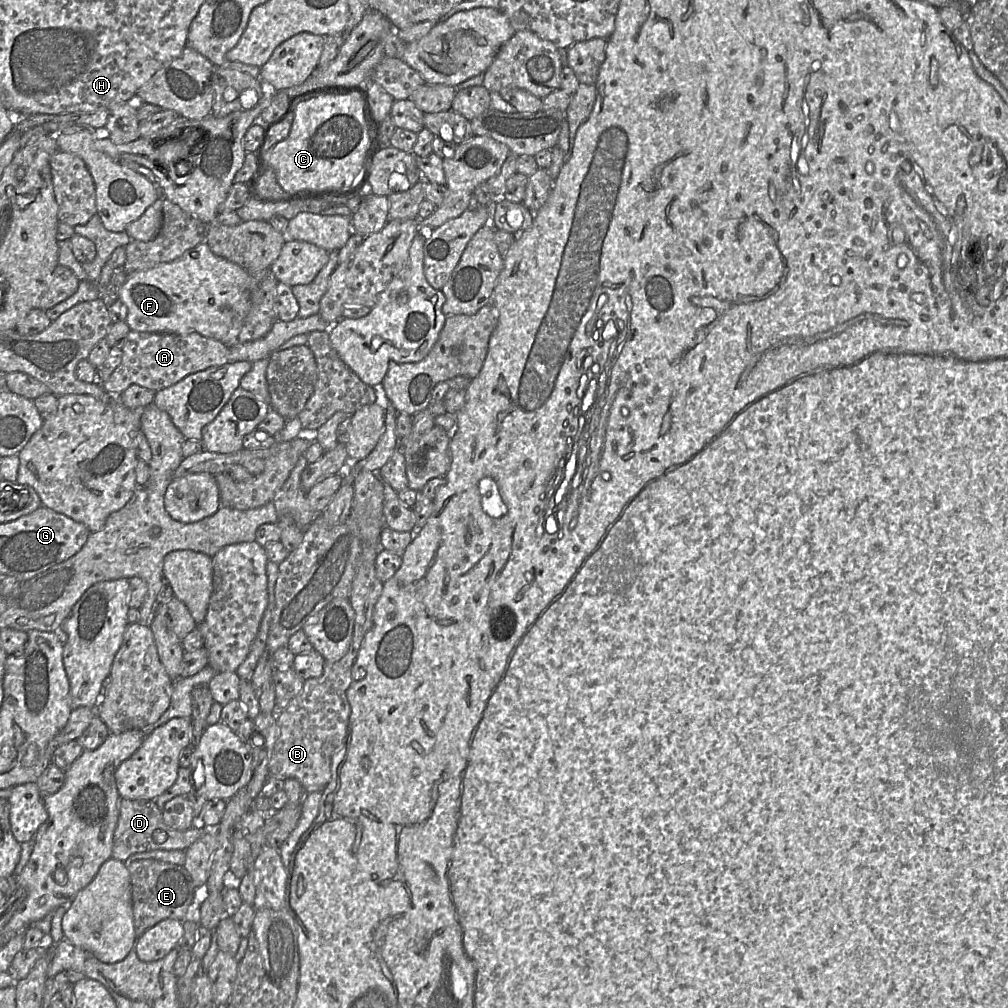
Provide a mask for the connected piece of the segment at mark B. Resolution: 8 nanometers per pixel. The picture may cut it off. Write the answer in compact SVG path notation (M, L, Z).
M326 661L323 674L304 681L302 691L276 717L278 739L269 762L269 777L284 781L293 778L299 781L307 793L322 792L331 779L331 760L340 747L347 732L350 703L347 690L352 682L351 667L343 666L340 661Z

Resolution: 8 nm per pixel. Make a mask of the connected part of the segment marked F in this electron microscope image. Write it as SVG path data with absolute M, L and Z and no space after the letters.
M203 241L180 258L128 276L118 298L127 306L126 323L132 331L187 335L198 333L215 340L234 339L251 303L252 279L239 265L214 254Z

